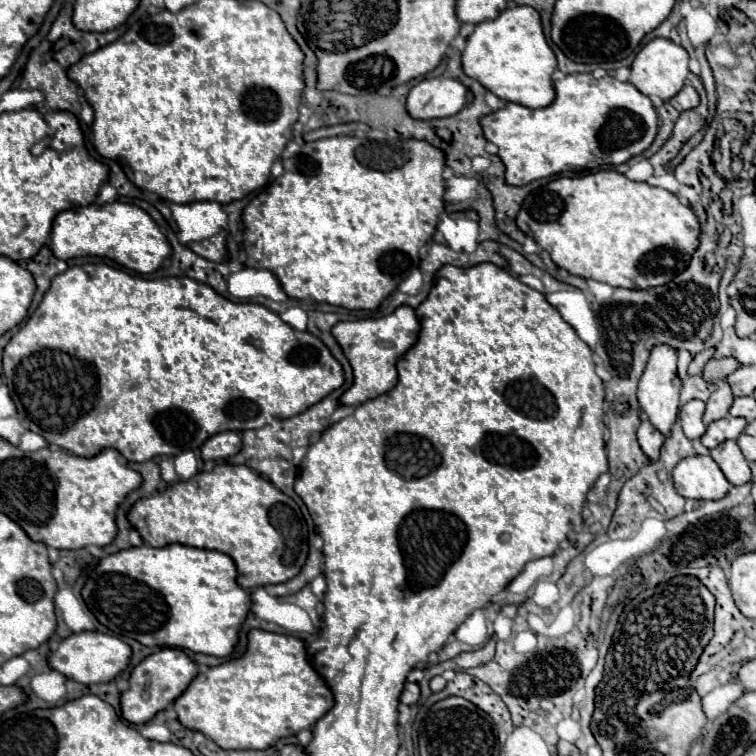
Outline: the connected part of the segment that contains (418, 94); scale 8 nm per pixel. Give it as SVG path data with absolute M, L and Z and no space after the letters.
M428 77L410 89L406 107L414 119L442 119L464 107L466 93L466 85L454 77Z

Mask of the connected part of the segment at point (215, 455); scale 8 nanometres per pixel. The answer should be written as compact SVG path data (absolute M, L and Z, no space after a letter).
M224 431L212 435L204 445L202 445L202 459L224 459L232 457L242 449L242 439L234 431Z

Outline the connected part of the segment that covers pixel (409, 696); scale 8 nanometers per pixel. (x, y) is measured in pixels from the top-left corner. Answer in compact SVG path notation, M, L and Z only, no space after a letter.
M406 683L406 685L404 685L404 691L400 693L400 701L402 701L404 705L414 705L414 703L418 701L418 697L420 697L418 685L416 685L416 683Z

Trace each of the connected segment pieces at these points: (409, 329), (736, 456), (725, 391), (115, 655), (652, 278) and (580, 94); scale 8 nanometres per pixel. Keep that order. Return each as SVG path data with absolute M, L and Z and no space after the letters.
M400 305L394 313L378 319L360 319L360 321L342 321L332 327L332 335L344 349L352 369L354 369L354 385L342 395L342 405L360 405L368 399L374 399L386 391L390 391L398 383L396 361L418 341L420 321L416 311L408 305Z
M724 441L718 447L714 447L710 451L710 457L718 463L718 467L722 469L724 477L732 483L732 485L744 485L750 481L750 467L746 457L742 455L740 447L736 445L736 441Z
M726 381L718 383L718 389L710 395L710 399L706 401L706 413L704 413L704 423L710 425L716 419L722 419L728 415L728 409L732 407L734 395L730 391L730 385Z
M84 631L66 637L58 645L58 649L52 651L48 663L52 665L52 669L66 675L68 679L74 679L84 685L92 685L92 683L110 683L112 679L116 679L130 665L130 657L132 657L132 649L118 637L96 631Z
M596 171L574 177L558 177L532 191L516 217L518 227L552 255L552 261L572 275L626 289L650 289L670 283L680 275L700 245L700 221L680 199L660 187L626 179L618 171Z
M572 73L562 81L556 81L556 101L544 109L528 109L524 105L508 103L504 109L494 111L482 119L482 129L488 141L500 147L498 157L506 165L508 185L528 185L534 179L560 175L560 173L582 173L602 165L620 165L630 157L646 151L658 133L656 109L644 93L632 83L622 83L616 77L594 79L592 73Z

